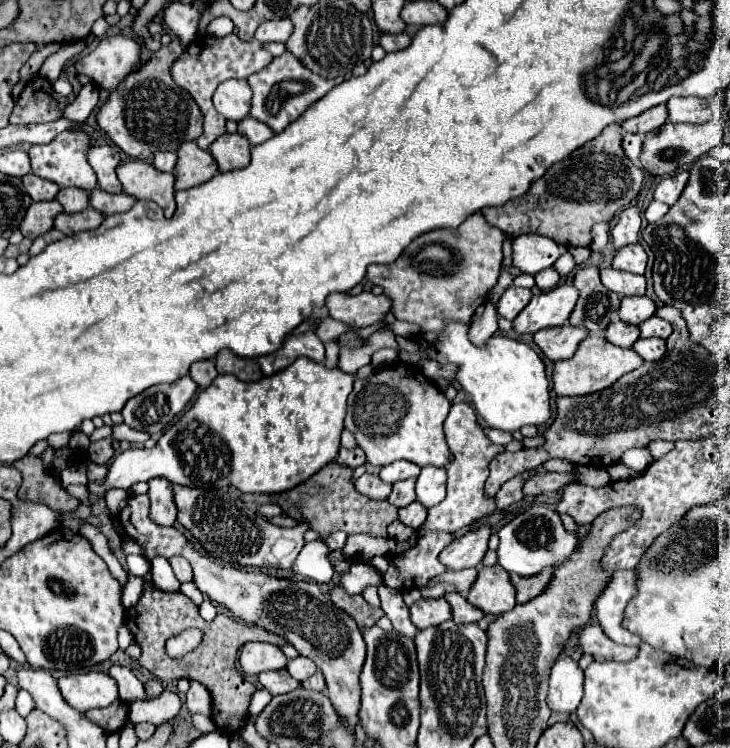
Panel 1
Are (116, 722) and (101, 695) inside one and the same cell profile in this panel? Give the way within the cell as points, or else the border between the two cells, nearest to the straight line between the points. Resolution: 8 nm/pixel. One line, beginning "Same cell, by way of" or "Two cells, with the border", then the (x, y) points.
Two cells, with the border (87, 714), (89, 710), (97, 708), (106, 708), (107, 706), (113, 704), (114, 701), (120, 699)

